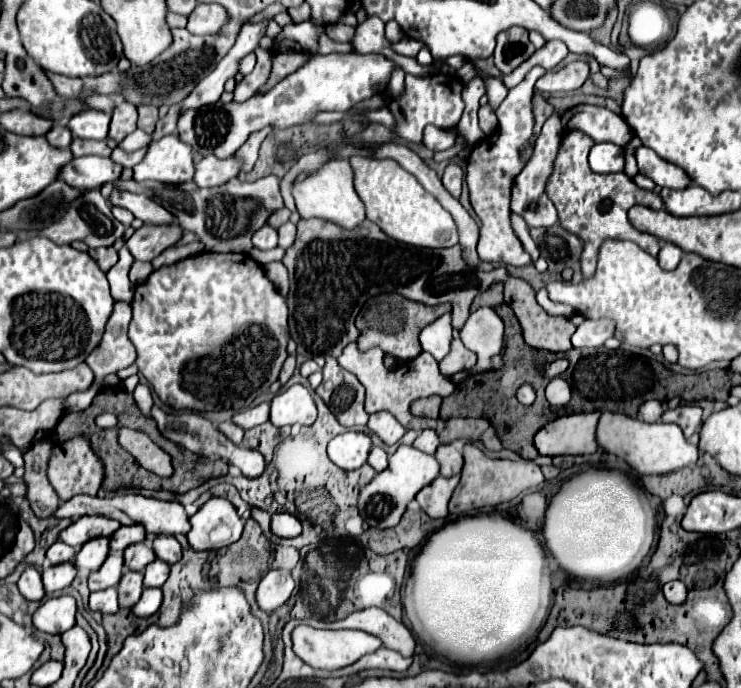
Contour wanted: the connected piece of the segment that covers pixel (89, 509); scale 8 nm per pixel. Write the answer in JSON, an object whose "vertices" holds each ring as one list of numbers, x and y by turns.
{"vertices":[[119,494,111,498,99,496,73,496,67,502,61,502,59,510,55,512,57,518,81,518,85,514,99,514,107,518,115,518,121,524,141,524,149,534,187,534,189,532,189,518,181,504,177,502,163,502,155,498,145,498,141,494]]}

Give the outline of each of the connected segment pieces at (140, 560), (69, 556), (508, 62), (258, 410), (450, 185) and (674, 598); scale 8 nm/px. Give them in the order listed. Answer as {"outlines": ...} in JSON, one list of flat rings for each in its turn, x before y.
{"outlines":[[[139,542,139,544,131,544,127,550,125,550,125,568,129,570,145,570,147,564,151,564,155,560,155,552,151,546,147,546,145,542]],[[55,542,49,550,47,550,47,558,51,560,51,564,63,564,63,562,71,562,75,556,75,550,63,542]],[[509,28,497,36,497,48,493,58,501,74,511,74,533,54,535,46,529,42,525,28]],[[267,402,259,404,259,406,253,406,253,408,247,408,247,410,243,410,243,412,237,412,237,414,233,416,233,422,235,422,237,426,241,426,243,430,255,428,255,426,267,422,267,420,269,420,269,404,267,404]],[[451,162,447,168,445,168,445,174,443,174,443,186,455,196,459,198,461,194,461,184,463,184,463,170,457,162]],[[681,580,667,582,667,584,663,586,663,592,665,592,667,602,671,602,671,604,683,604,685,598,687,598,687,586,685,586,685,582,681,582]]]}

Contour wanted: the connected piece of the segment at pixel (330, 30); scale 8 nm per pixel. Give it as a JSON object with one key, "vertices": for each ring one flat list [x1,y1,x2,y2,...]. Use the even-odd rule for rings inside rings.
{"vertices":[[335,24,335,26,327,26,327,36,333,38,335,42,349,42,355,34,355,28,353,26,347,26,347,24]]}

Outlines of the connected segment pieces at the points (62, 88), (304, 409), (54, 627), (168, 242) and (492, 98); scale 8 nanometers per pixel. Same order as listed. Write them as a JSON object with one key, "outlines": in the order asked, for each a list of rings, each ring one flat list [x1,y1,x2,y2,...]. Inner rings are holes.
{"outlines":[[[49,74,49,80,55,84,55,90,65,98,77,98,83,92,83,80,81,78,67,78,67,76]],[[295,384,285,392,279,392,271,402,271,424,287,426,287,424,301,424,309,426,317,418,317,406,313,402,311,392]],[[59,596,49,598,33,614,33,624,37,630,47,634,63,634,75,626,75,598]],[[141,226,125,242,135,260,151,262,181,238,179,226]],[[489,78,489,80,485,80,485,86,487,86,489,104,491,104,493,108,497,108,497,106,503,102,503,98,507,96,509,90,503,86,503,82,501,82,499,78]]]}

